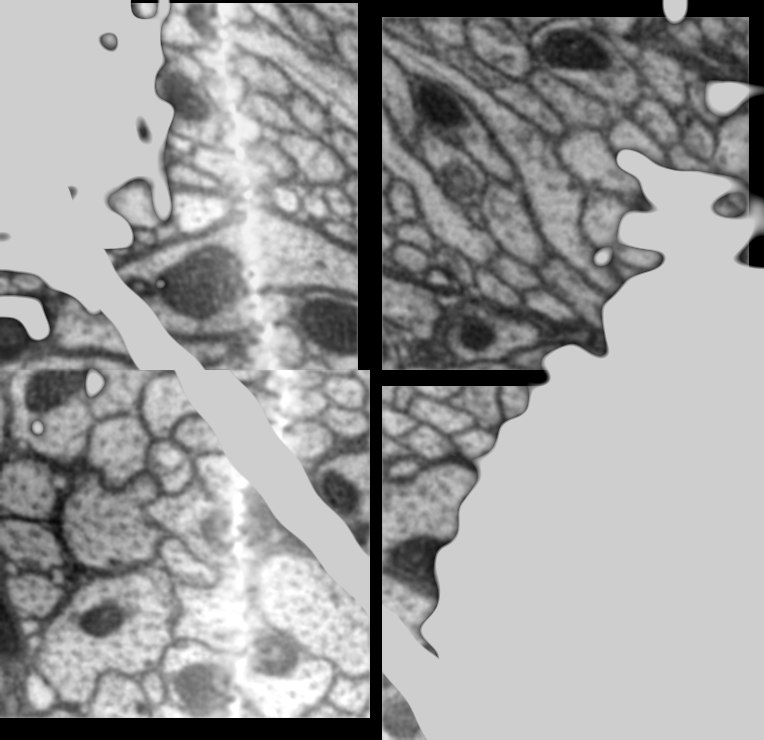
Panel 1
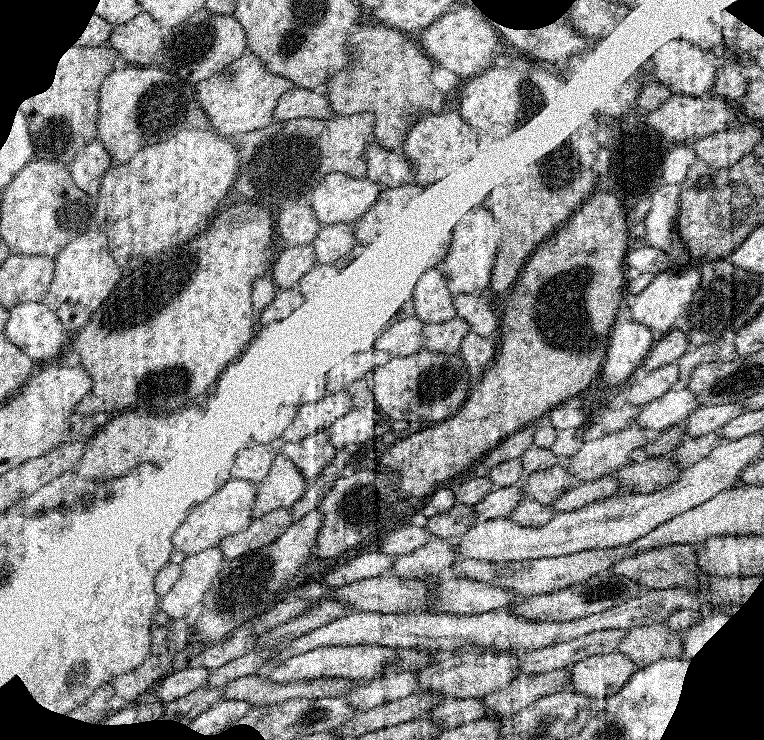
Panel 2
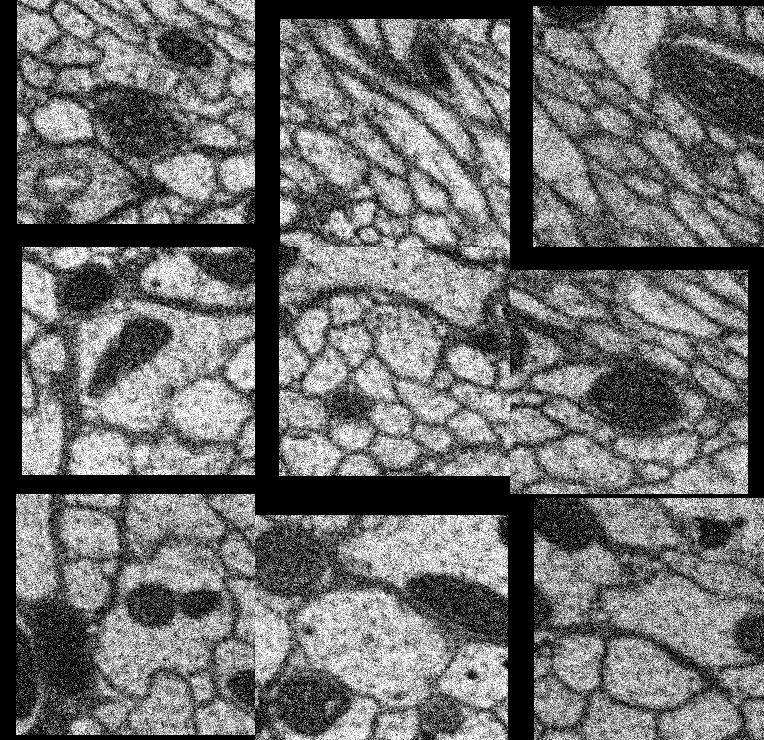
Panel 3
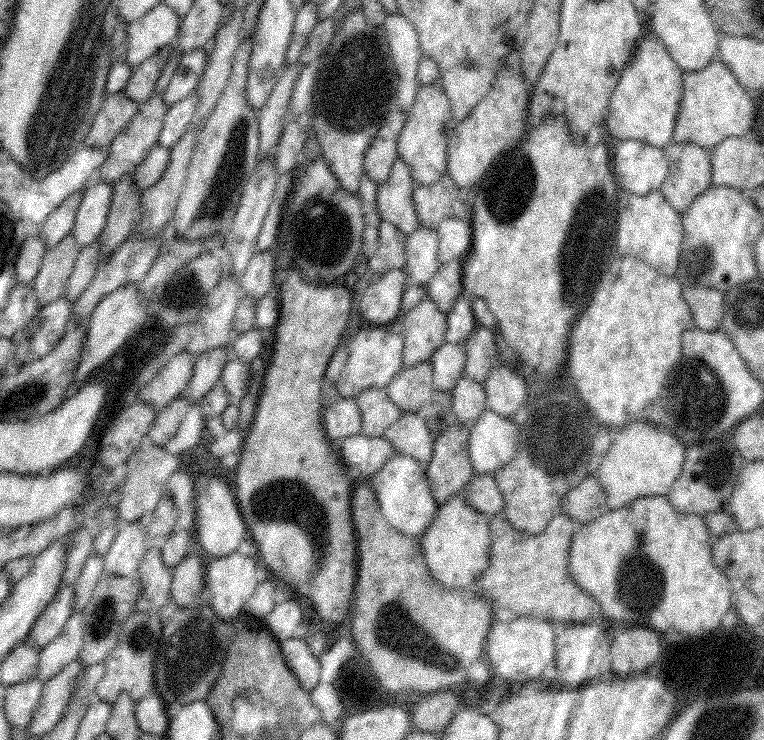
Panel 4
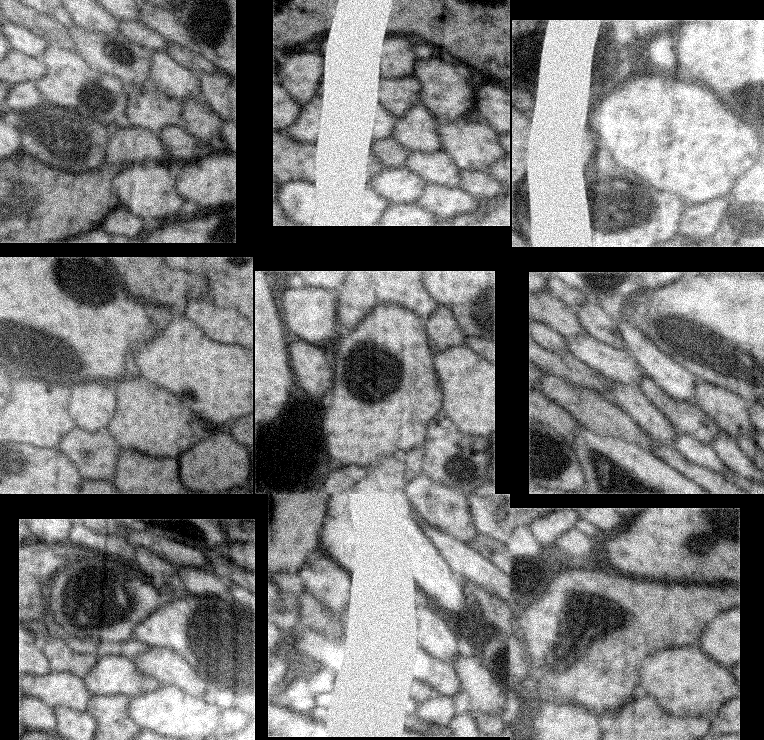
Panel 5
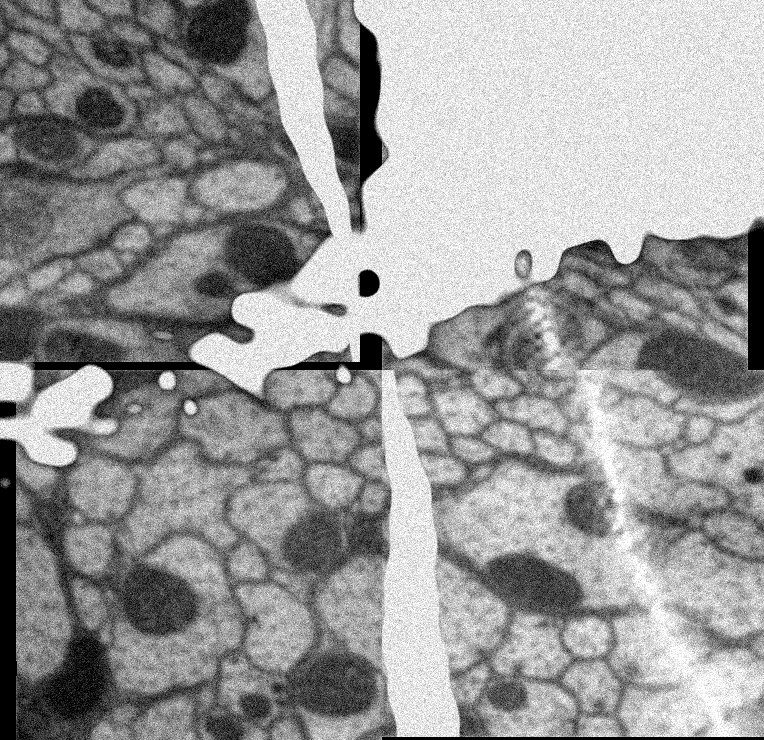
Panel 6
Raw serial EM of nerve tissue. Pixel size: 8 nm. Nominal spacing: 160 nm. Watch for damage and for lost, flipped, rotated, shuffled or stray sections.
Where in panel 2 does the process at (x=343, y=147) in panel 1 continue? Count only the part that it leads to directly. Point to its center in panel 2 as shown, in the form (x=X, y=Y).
(x=582, y=494)

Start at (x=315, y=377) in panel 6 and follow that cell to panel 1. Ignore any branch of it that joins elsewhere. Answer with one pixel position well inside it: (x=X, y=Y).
(x=170, y=399)

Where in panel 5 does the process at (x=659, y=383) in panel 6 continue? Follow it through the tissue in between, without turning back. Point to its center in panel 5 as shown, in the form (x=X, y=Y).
(x=167, y=667)

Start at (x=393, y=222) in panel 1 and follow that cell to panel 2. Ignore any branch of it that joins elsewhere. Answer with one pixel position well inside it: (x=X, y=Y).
(x=544, y=486)

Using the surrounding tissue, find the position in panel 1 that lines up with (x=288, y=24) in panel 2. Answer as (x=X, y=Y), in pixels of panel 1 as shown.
(x=137, y=619)

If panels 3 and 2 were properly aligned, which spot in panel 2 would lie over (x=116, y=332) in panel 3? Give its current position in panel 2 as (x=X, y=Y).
(x=575, y=160)

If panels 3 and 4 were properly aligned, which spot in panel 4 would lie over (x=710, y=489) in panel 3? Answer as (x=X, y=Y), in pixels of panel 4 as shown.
(x=441, y=17)

